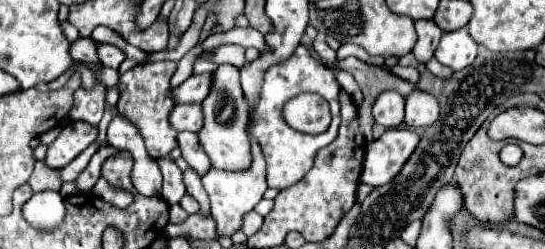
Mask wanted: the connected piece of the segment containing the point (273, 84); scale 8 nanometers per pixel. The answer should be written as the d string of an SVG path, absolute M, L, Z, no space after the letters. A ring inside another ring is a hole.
M299 45L285 63L277 63L277 65L269 67L269 71L265 73L265 79L263 79L261 93L259 93L259 103L253 113L253 125L249 129L249 135L253 139L257 139L259 147L263 149L269 187L287 189L287 187L295 185L297 181L301 181L305 177L305 173L313 167L313 157L317 155L317 151L321 147L329 145L337 137L337 127L339 127L339 119L341 119L339 117L339 91L341 91L341 85L337 83L335 73L331 69L323 67L321 63L317 63L305 45ZM303 91L318 91L318 94L331 105L333 121L331 121L331 127L321 135L299 133L299 131L291 129L281 117L283 105Z

